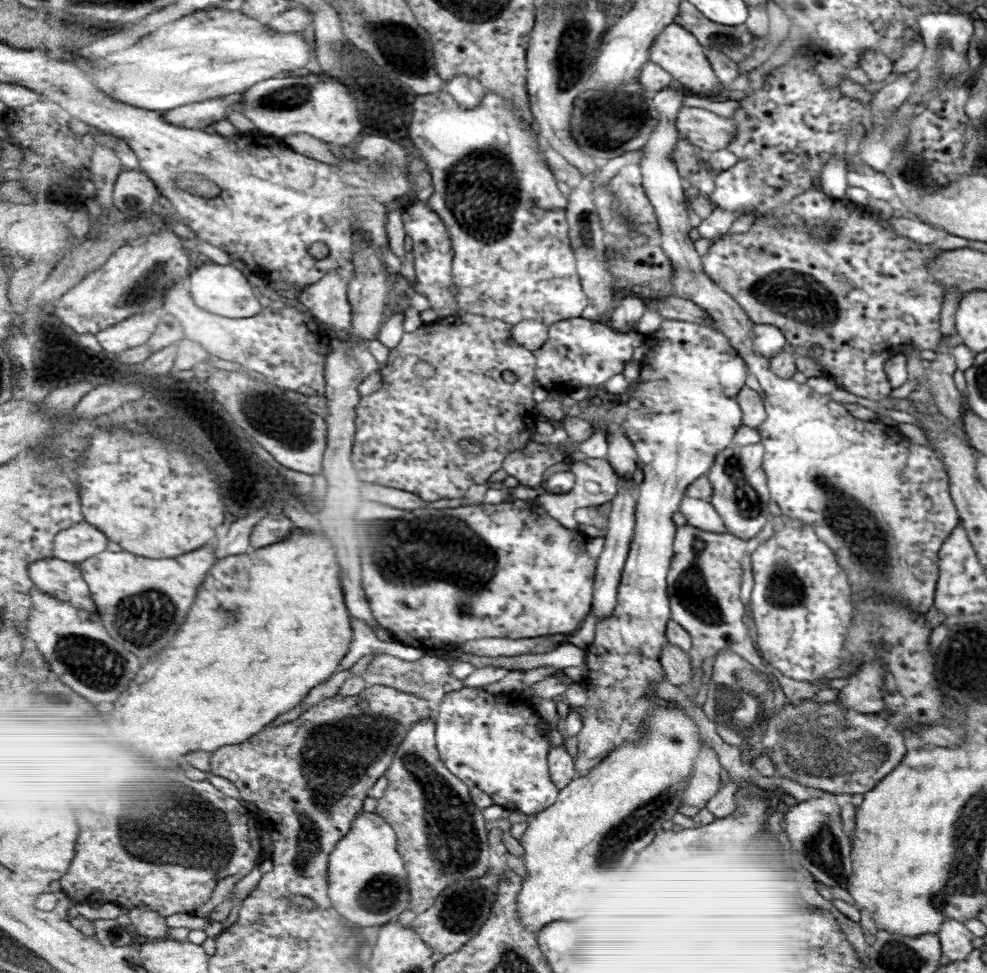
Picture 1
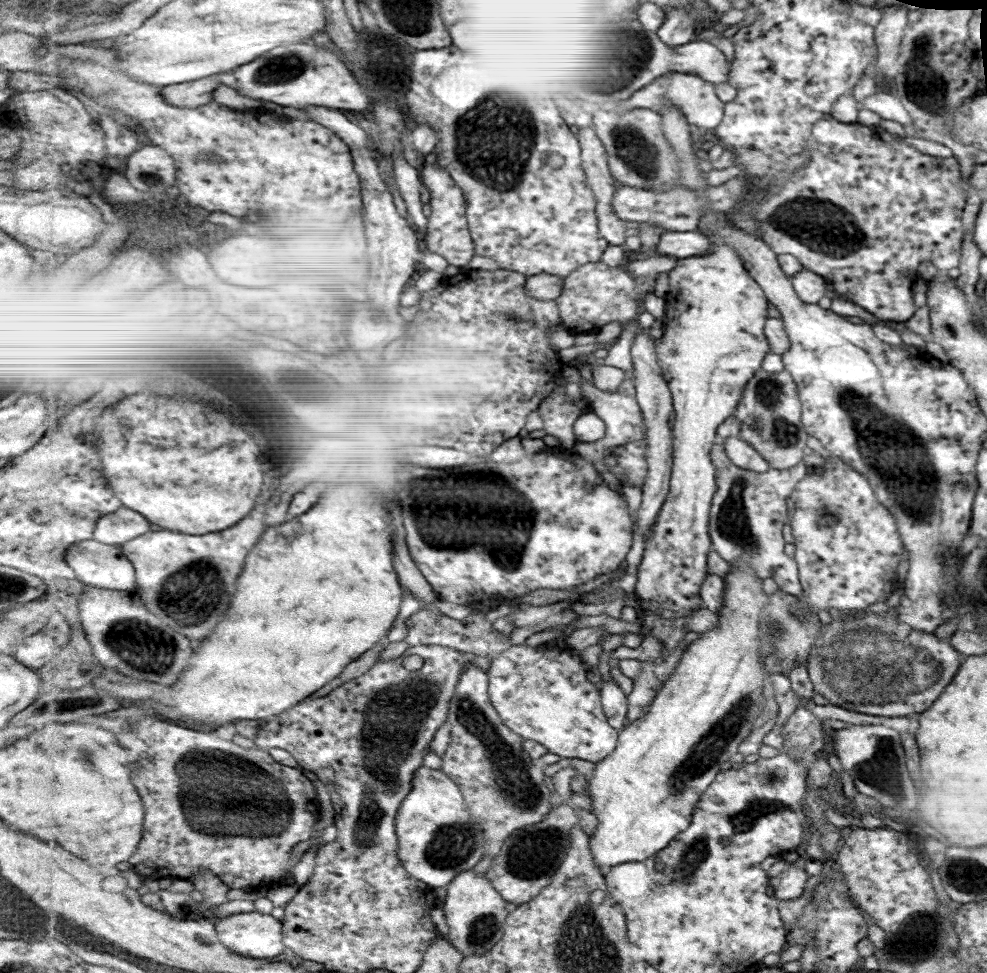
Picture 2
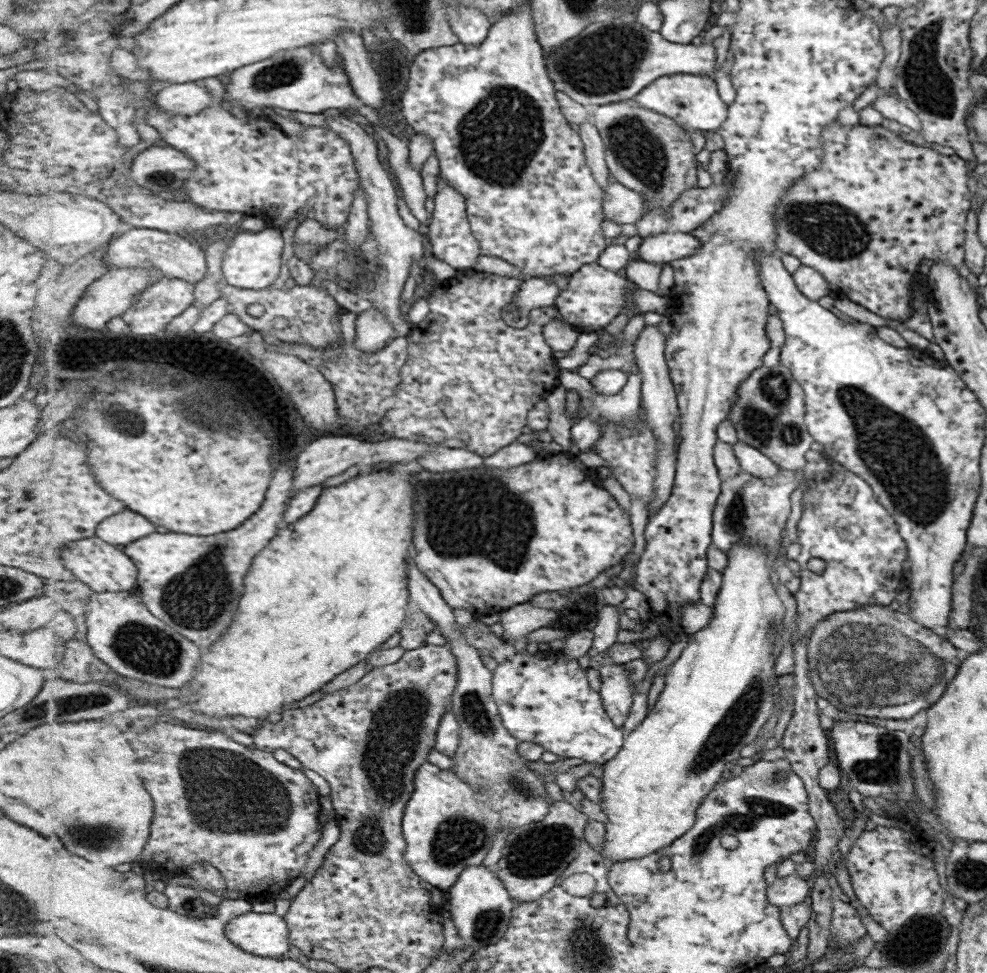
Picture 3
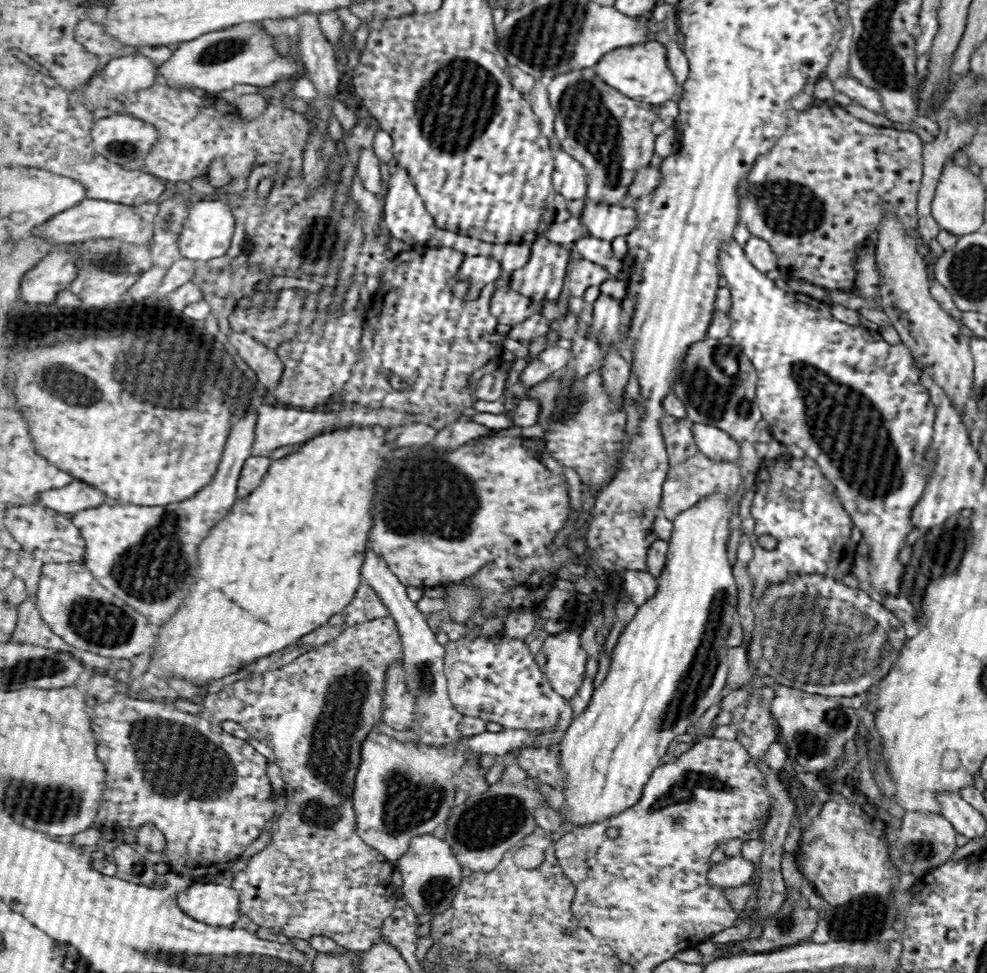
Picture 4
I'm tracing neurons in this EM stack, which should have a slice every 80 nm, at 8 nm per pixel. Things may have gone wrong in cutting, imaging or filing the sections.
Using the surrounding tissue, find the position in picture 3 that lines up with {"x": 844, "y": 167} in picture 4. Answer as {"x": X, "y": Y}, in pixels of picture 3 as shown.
{"x": 894, "y": 192}

